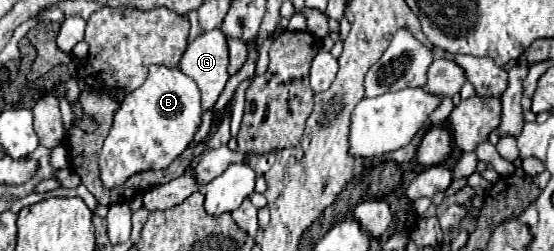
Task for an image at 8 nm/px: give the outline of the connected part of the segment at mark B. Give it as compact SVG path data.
M151 65L149 67L149 75L147 81L125 95L125 99L121 101L119 111L115 113L115 121L113 127L105 139L105 145L101 149L101 157L99 157L99 177L105 189L115 189L121 187L123 183L139 173L139 171L147 171L147 169L165 169L175 157L179 157L193 141L193 135L201 123L201 101L199 101L199 89L197 83L183 75L179 67L163 67L163 65Z

